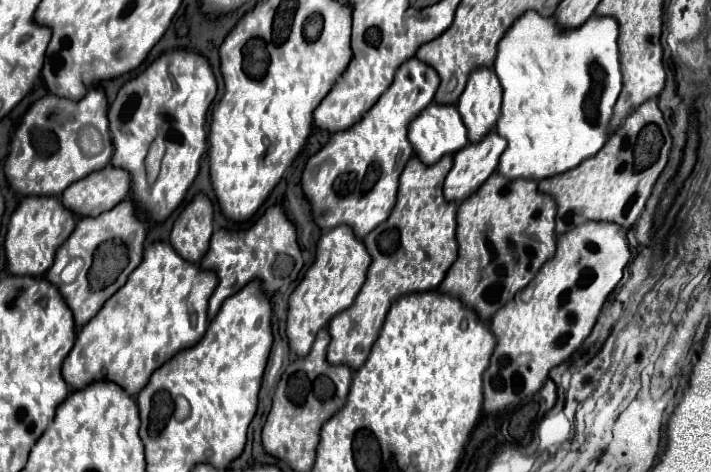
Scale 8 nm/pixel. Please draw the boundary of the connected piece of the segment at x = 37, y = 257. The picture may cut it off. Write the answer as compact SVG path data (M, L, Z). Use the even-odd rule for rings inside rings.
M24 197L10 217L4 241L8 271L12 275L46 275L46 271L52 267L56 249L70 237L76 221L74 211L64 207L60 197Z

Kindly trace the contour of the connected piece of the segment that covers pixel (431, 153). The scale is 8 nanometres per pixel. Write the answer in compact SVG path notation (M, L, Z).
M430 103L408 127L408 139L416 151L416 155L426 163L432 165L444 155L454 155L462 147L468 145L468 129L458 113L456 105L438 105Z

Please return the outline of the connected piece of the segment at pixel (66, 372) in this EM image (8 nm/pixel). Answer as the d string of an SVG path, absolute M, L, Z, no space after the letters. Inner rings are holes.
M156 241L144 249L142 263L130 273L126 285L118 289L118 293L104 303L104 307L88 321L82 329L78 329L76 343L68 353L62 375L72 389L82 389L96 379L110 379L122 385L128 393L138 395L140 389L148 383L148 377L154 369L168 361L182 347L194 345L200 341L208 327L208 299L218 285L218 277L214 271L200 269L198 263L190 263L182 259L176 249L168 241ZM196 313L198 321L192 327L190 315Z

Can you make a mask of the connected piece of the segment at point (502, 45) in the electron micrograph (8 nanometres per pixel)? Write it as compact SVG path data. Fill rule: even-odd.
M526 11L500 39L494 71L504 89L502 117L496 123L496 131L508 141L498 163L498 173L508 179L540 181L574 169L604 147L610 135L612 109L622 91L618 21L614 17L592 15L576 29L560 29L554 17L540 17L536 11Z

